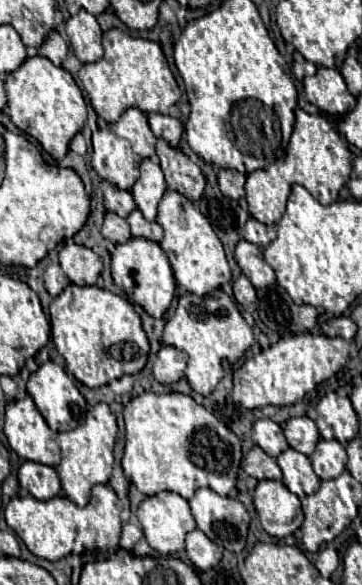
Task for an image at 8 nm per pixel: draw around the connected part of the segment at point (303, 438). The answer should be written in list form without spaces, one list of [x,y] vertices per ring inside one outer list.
[[[309,416],[289,418],[285,424],[285,438],[293,450],[311,456],[319,442],[319,430]]]

